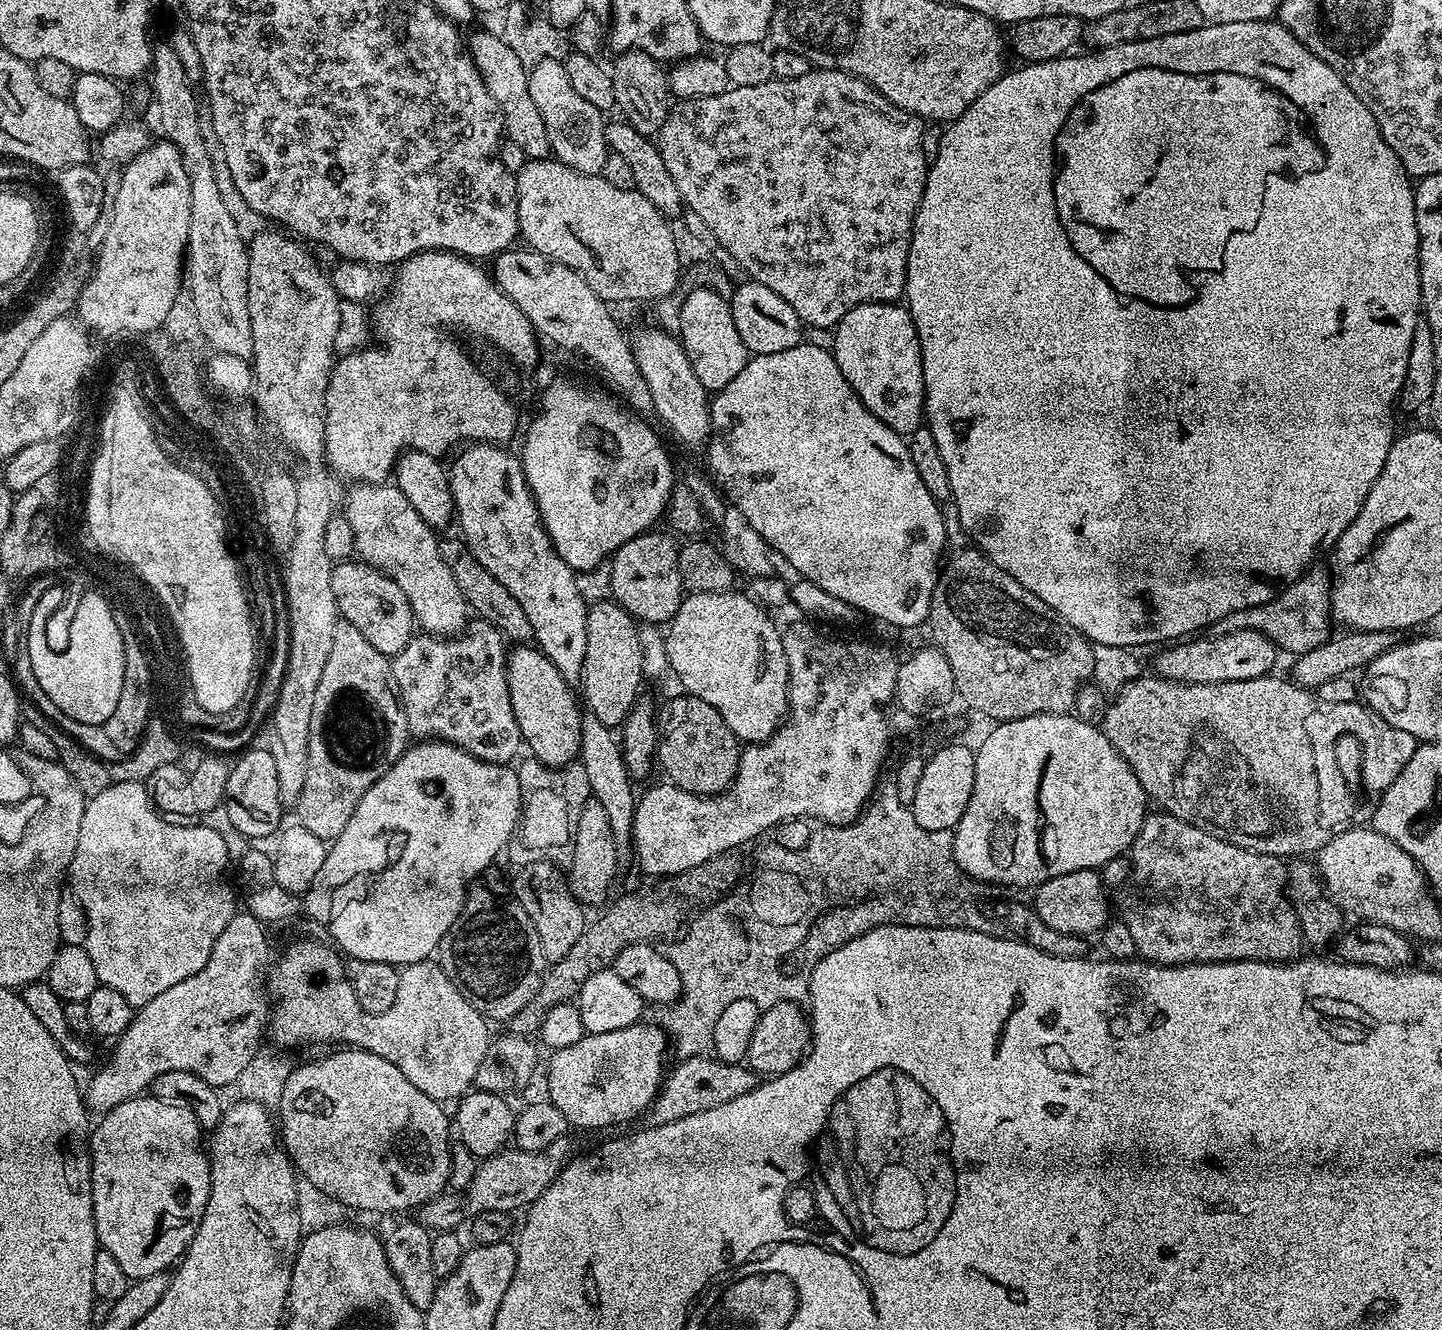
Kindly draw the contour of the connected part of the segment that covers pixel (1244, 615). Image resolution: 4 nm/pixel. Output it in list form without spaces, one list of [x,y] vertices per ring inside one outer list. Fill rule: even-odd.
[[[1309,566],[1294,583],[1283,588],[1270,602],[1266,602],[1262,606],[1250,606],[1246,610],[1238,610],[1234,614],[1226,614],[1226,618],[1212,624],[1211,635],[1221,636],[1239,628],[1249,628],[1255,632],[1262,632],[1265,638],[1275,644],[1281,653],[1292,652],[1293,657],[1306,654],[1306,650],[1314,650],[1314,646],[1322,646],[1334,632],[1333,575],[1327,567],[1316,567]]]

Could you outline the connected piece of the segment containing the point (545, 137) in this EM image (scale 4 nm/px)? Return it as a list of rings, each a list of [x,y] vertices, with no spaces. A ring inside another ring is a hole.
[[[476,32],[466,40],[468,52],[472,55],[474,66],[482,74],[486,88],[494,94],[494,102],[498,102],[500,113],[504,119],[506,139],[515,144],[528,155],[529,160],[546,160],[552,156],[550,134],[546,134],[546,122],[542,122],[542,114],[534,106],[534,98],[530,98],[529,69],[524,68],[521,59],[507,45],[504,37],[495,32]]]

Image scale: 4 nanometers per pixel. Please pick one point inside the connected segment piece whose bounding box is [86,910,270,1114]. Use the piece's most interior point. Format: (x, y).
(210, 1024)

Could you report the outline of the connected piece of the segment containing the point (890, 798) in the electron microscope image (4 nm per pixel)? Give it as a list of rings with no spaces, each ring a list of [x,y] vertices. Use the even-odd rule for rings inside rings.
[[[888,782],[888,785],[881,787],[879,791],[873,795],[870,803],[865,807],[861,816],[854,821],[853,824],[845,824],[843,826],[820,826],[813,831],[812,837],[810,838],[810,842],[805,848],[802,850],[798,850],[795,852],[794,850],[786,850],[785,848],[781,848],[779,846],[771,846],[772,848],[768,848],[764,853],[760,856],[760,869],[756,872],[756,877],[752,880],[752,885],[749,886],[745,892],[738,892],[739,890],[732,890],[728,892],[723,899],[721,899],[717,903],[711,903],[707,905],[703,910],[697,911],[695,913],[696,921],[693,922],[692,925],[690,923],[687,925],[686,931],[673,943],[672,949],[667,949],[667,956],[672,959],[674,962],[674,966],[678,970],[678,978],[682,978],[682,986],[680,987],[680,998],[676,1001],[675,1004],[667,1005],[666,1010],[661,1011],[664,1012],[658,1017],[659,1023],[663,1025],[666,1029],[667,1035],[670,1037],[671,1043],[674,1045],[674,1052],[677,1052],[677,1057],[687,1058],[689,1056],[707,1056],[712,1052],[712,1047],[714,1046],[714,1022],[718,1022],[718,1014],[722,1014],[722,1010],[726,1006],[730,1006],[730,1002],[734,1002],[738,998],[746,998],[747,1000],[752,1000],[756,1006],[759,1008],[766,1009],[770,1006],[776,1006],[778,1002],[790,1001],[792,1003],[803,1003],[808,997],[809,990],[809,980],[812,977],[812,972],[814,966],[818,964],[818,962],[826,956],[828,953],[832,953],[834,949],[837,949],[838,946],[844,945],[846,942],[852,940],[855,937],[860,936],[862,933],[866,933],[871,928],[877,928],[878,925],[884,924],[900,924],[900,925],[910,925],[910,926],[922,926],[923,928],[965,928],[966,930],[974,930],[975,932],[985,932],[986,934],[990,934],[991,936],[997,935],[998,932],[998,924],[994,919],[993,913],[991,911],[988,912],[986,909],[980,905],[980,900],[976,897],[976,888],[978,889],[977,881],[973,880],[971,876],[964,875],[963,872],[960,871],[960,867],[956,865],[956,859],[952,856],[952,832],[947,832],[946,830],[922,830],[922,826],[918,826],[918,822],[914,822],[914,814],[912,813],[911,807],[907,804],[903,804],[902,801],[898,798],[898,794],[896,793],[896,785],[895,783]]]

